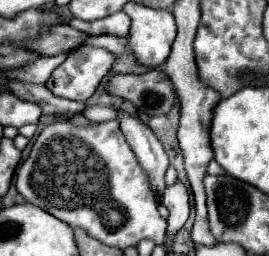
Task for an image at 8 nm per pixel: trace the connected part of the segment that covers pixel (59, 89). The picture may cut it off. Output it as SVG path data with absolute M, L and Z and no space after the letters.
M80 46L52 72L46 86L54 96L68 100L88 100L102 78L110 72L114 56L102 48Z

